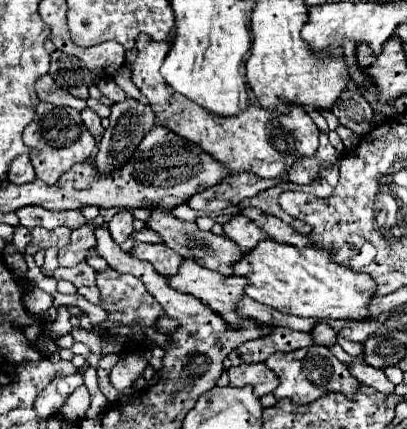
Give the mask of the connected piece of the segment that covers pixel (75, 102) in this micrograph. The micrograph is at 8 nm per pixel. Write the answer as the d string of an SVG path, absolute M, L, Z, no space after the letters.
M46 74L42 78L38 78L36 82L36 92L38 92L38 98L42 102L50 102L50 104L58 104L58 106L70 106L78 112L82 112L86 108L86 102L80 100L80 98L74 98L70 92L66 90L60 90L56 86L56 82Z

